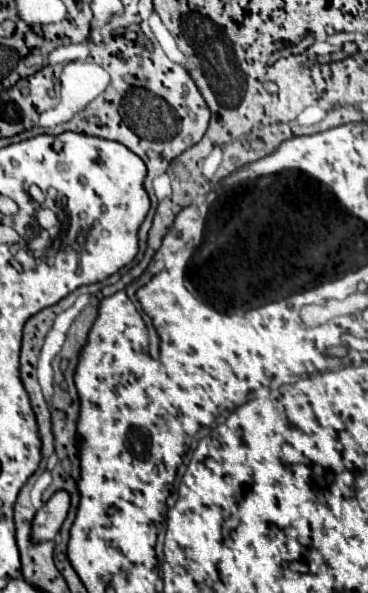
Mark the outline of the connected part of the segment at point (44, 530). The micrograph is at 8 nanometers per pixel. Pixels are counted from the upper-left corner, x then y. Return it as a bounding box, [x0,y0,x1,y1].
[33,490,71,540]

